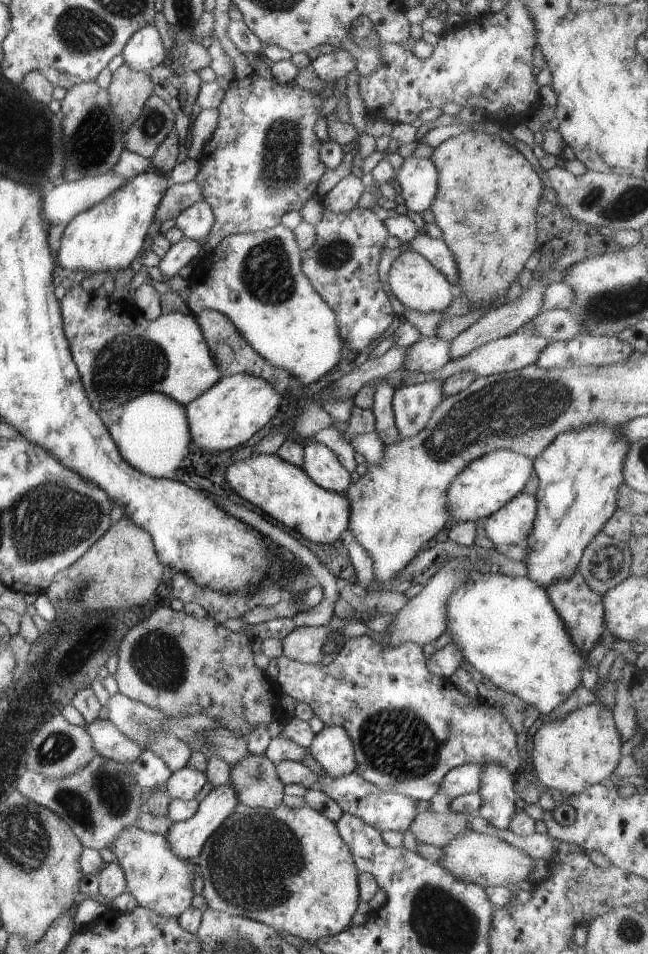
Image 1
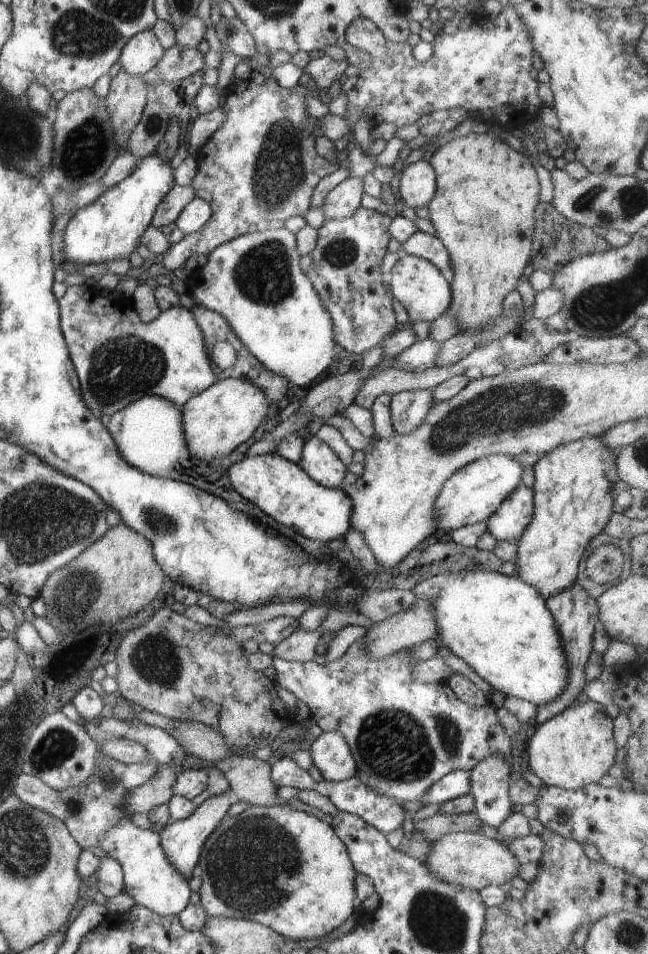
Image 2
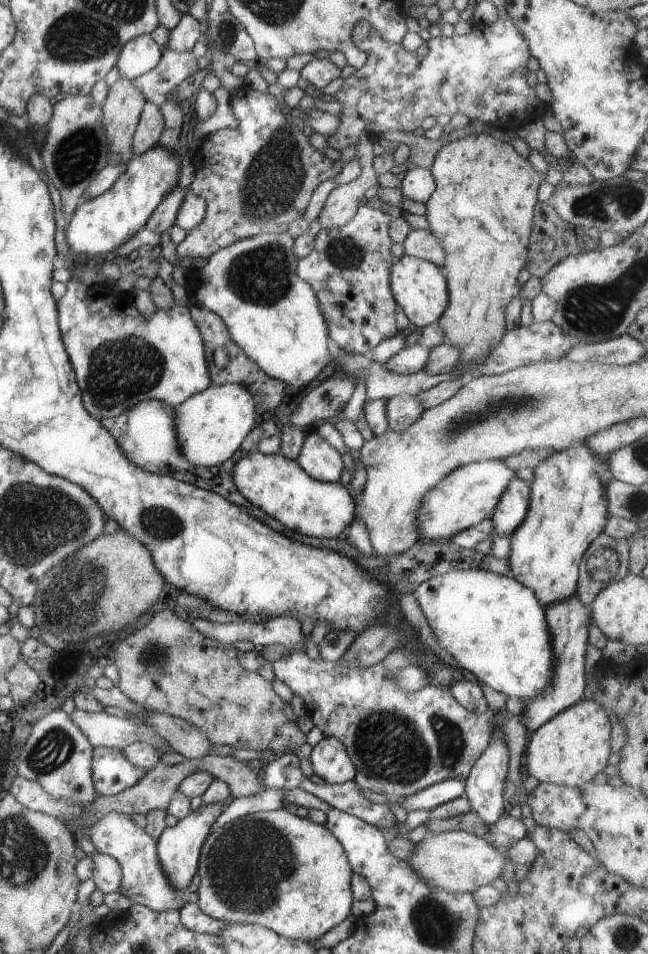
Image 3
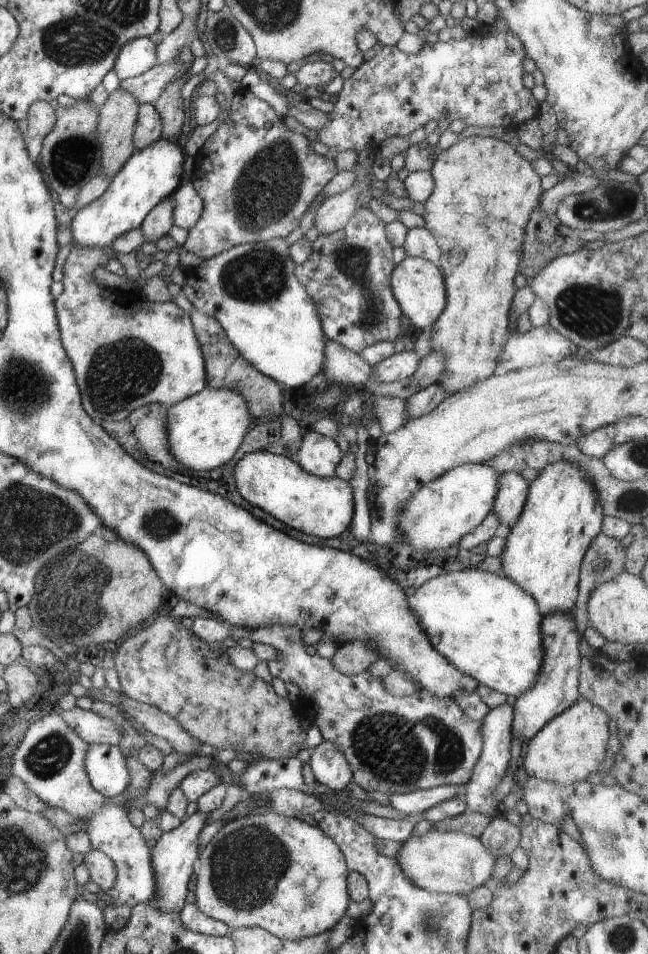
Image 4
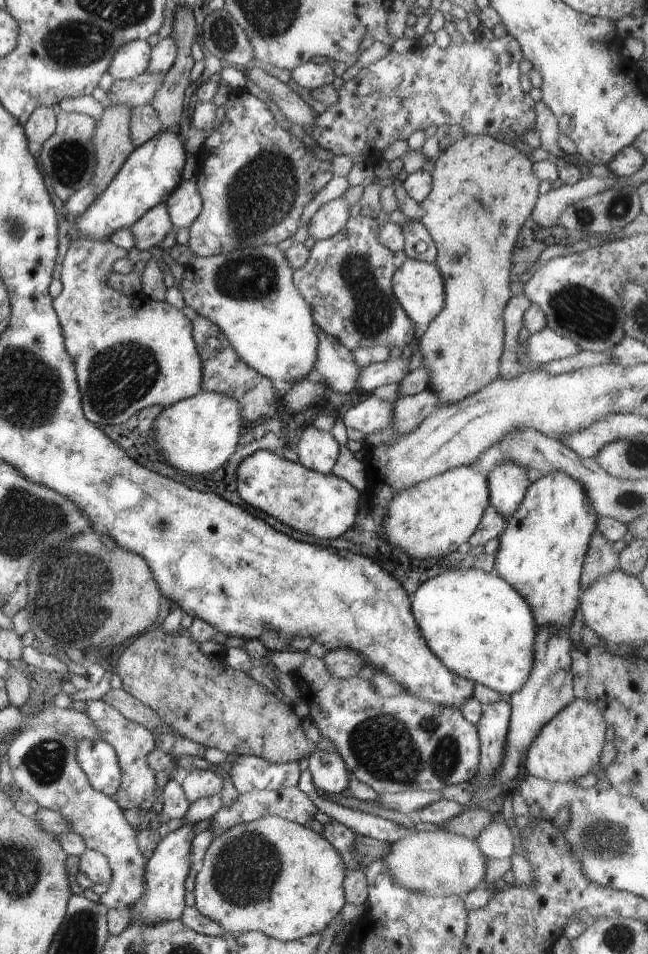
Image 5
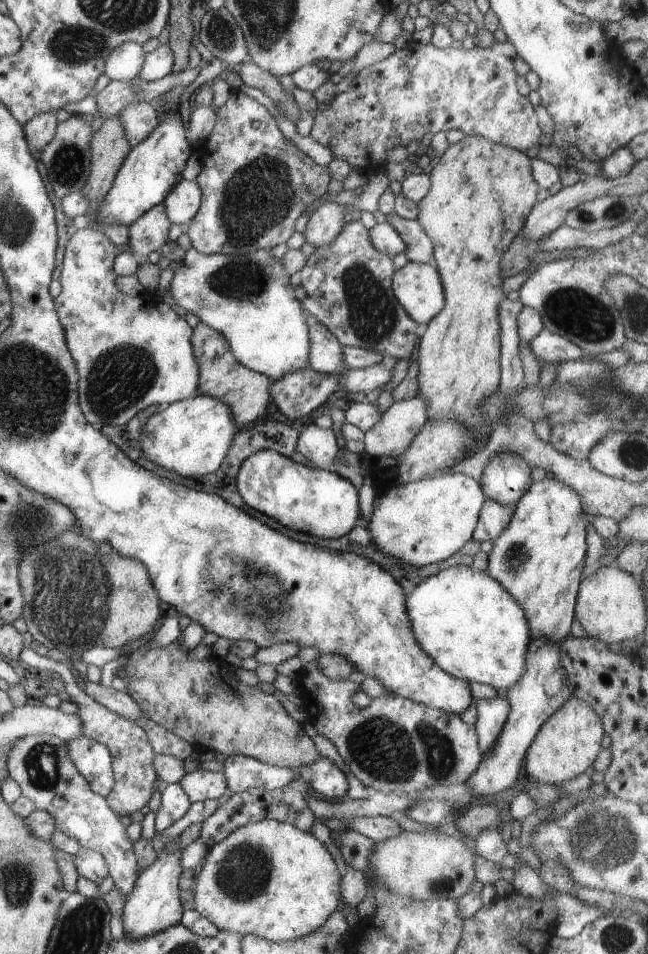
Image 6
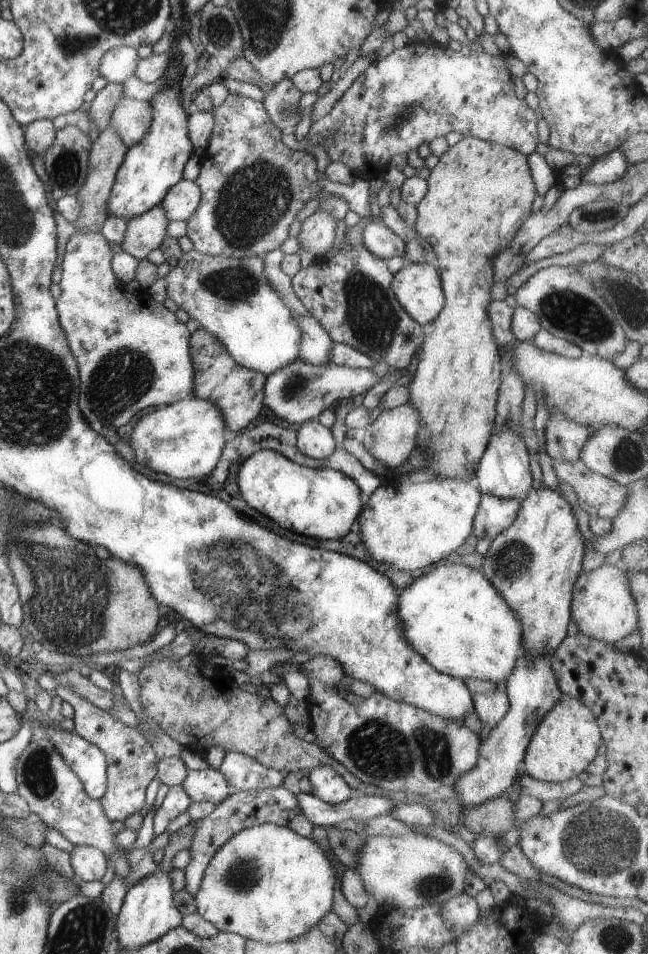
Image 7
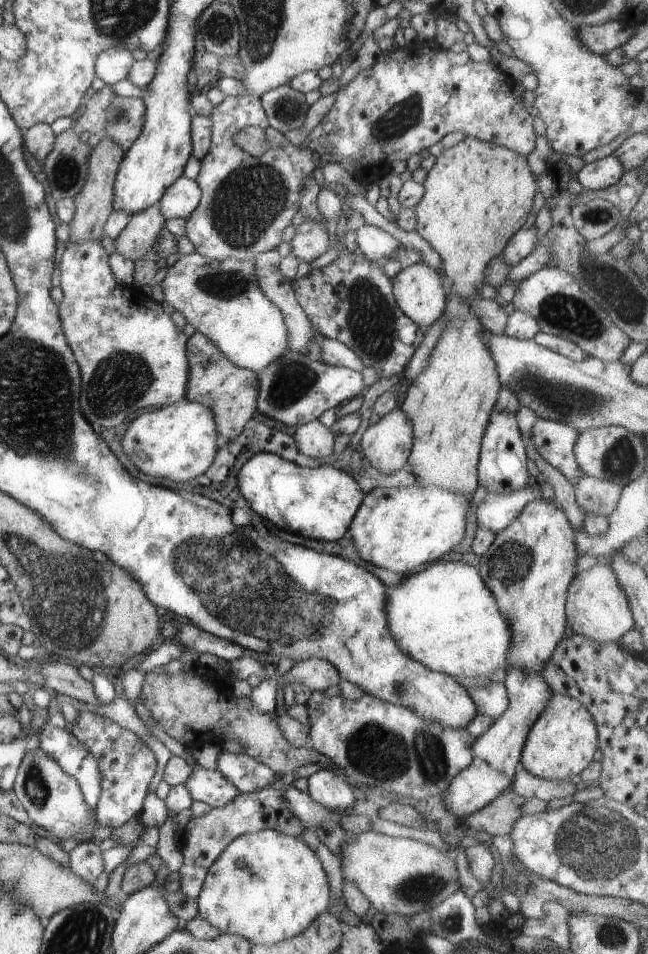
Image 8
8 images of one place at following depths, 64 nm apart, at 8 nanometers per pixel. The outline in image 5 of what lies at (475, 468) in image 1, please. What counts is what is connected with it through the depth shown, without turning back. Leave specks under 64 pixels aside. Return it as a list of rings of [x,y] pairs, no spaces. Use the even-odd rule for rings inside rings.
[[[459,466],[424,482],[416,483],[388,502],[382,526],[392,546],[406,550],[410,558],[437,561],[456,550],[464,550],[484,516],[489,501],[488,473]]]

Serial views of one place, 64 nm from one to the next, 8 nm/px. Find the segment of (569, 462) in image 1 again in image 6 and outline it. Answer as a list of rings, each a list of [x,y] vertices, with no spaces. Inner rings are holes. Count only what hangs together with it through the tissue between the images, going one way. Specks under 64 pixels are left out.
[[[556,477],[534,481],[528,492],[515,504],[510,524],[493,540],[488,554],[486,574],[512,594],[512,598],[524,608],[528,630],[532,640],[546,640],[560,644],[569,634],[574,622],[574,608],[578,598],[578,586],[586,562],[586,522],[590,517],[582,510],[582,502],[576,490],[558,482]]]

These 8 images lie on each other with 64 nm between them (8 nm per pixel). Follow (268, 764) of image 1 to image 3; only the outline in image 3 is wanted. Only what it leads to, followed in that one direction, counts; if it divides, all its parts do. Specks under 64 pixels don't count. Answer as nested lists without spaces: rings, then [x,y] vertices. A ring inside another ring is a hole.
[[[204,755],[202,758],[186,759],[184,762],[173,766],[166,766],[166,764],[163,764],[160,761],[154,768],[147,770],[144,778],[142,778],[138,784],[119,792],[117,795],[99,795],[93,802],[92,809],[97,816],[102,816],[108,812],[118,812],[131,817],[136,814],[145,815],[147,812],[154,809],[166,811],[170,804],[170,800],[172,800],[172,796],[182,782],[182,779],[186,778],[186,776],[190,776],[193,772],[198,771],[212,774],[216,780],[225,782],[228,785],[228,788],[230,788],[232,796],[248,797],[264,791],[262,778],[260,778],[260,770],[252,768],[252,766],[248,766],[248,764],[242,764],[242,761],[236,760],[236,758],[233,758],[231,755],[227,757]]]

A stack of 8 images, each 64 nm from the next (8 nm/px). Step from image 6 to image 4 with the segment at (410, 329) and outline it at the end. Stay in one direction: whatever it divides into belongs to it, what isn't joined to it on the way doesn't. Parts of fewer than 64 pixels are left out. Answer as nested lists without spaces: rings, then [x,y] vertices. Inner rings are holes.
[[[359,205],[346,226],[332,234],[319,234],[311,244],[312,252],[304,264],[295,267],[296,280],[304,286],[316,304],[325,336],[355,353],[380,341],[397,342],[402,337],[402,310],[392,294],[390,281],[394,272],[393,246],[386,238],[386,225],[367,205]]]

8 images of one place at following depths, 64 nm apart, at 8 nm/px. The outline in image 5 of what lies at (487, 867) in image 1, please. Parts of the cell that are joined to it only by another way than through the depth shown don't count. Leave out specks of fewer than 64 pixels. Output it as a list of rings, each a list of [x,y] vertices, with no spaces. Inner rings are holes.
[[[446,829],[432,831],[412,830],[398,842],[388,843],[388,852],[382,858],[388,866],[392,882],[433,897],[457,895],[464,898],[485,878],[488,858],[480,852],[476,839],[450,833]]]

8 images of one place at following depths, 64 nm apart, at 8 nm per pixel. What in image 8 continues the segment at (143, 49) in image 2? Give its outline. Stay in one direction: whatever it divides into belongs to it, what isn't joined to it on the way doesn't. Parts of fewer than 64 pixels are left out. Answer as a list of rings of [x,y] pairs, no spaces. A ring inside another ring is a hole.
[[[120,47],[108,48],[96,58],[96,76],[106,85],[112,86],[128,76],[134,61],[131,50]]]

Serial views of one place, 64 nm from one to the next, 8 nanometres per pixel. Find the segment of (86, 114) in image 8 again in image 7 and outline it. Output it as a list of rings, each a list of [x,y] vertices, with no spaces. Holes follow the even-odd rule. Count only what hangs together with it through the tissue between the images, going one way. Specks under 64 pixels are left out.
[[[108,83],[99,90],[90,102],[90,110],[88,111],[90,128],[96,126],[99,133],[104,132],[110,122],[110,112],[114,106],[118,106],[116,102],[120,102],[120,98],[123,97],[124,86],[122,83]]]

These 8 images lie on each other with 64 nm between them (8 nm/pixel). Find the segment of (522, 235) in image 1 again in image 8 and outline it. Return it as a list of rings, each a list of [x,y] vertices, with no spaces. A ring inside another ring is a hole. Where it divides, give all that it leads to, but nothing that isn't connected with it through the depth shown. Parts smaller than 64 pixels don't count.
[[[466,137],[453,147],[445,148],[436,157],[436,163],[427,172],[423,182],[424,196],[415,206],[416,232],[438,252],[442,260],[443,284],[450,288],[443,318],[448,318],[444,332],[440,334],[432,356],[428,358],[426,370],[404,389],[406,398],[400,410],[412,424],[413,446],[408,463],[416,478],[416,484],[444,488],[452,492],[462,492],[472,498],[478,487],[477,466],[484,430],[498,401],[498,370],[488,346],[482,342],[489,332],[480,323],[470,302],[481,298],[480,286],[484,285],[484,274],[488,262],[500,256],[512,235],[522,230],[532,210],[537,182],[527,161],[527,157],[503,146],[484,142],[474,137]]]

